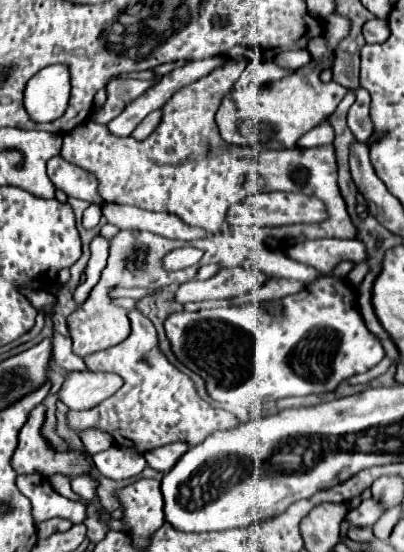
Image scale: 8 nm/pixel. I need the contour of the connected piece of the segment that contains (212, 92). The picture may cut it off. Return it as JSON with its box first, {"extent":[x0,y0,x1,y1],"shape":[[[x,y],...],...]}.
{"extent":[61,60,357,250],"shape":[[[227,60],[211,74],[177,90],[167,106],[163,106],[163,120],[157,130],[143,142],[135,138],[117,138],[107,134],[105,126],[85,122],[63,136],[61,156],[87,170],[97,178],[97,192],[105,202],[129,204],[153,212],[169,212],[179,216],[189,226],[199,226],[207,232],[219,232],[225,226],[225,214],[229,206],[237,204],[245,196],[261,192],[301,192],[317,196],[329,210],[329,220],[315,226],[313,234],[301,234],[301,238],[275,238],[275,244],[285,250],[297,240],[317,238],[343,238],[357,236],[345,200],[337,186],[337,164],[333,144],[307,148],[307,150],[263,150],[227,146],[217,132],[215,112],[221,98],[231,92],[231,86],[245,70],[245,62]]]}

